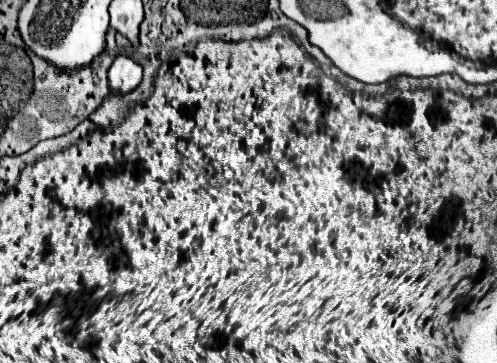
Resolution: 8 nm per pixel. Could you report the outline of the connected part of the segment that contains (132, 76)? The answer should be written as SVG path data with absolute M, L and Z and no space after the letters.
M116 57L116 61L108 69L108 79L112 95L126 95L140 85L142 67L130 57Z

